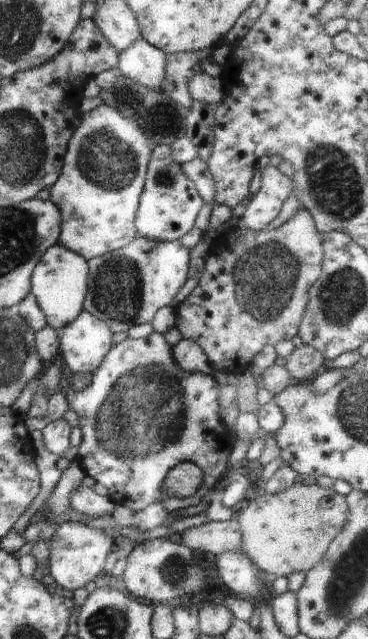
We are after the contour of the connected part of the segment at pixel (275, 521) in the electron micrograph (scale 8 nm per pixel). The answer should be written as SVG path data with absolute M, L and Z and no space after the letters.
M295 484L275 495L260 492L250 497L250 503L237 515L241 534L241 549L260 571L279 578L288 578L295 572L308 572L324 558L332 541L342 532L348 518L348 505L345 497L334 489L322 489L318 484Z

